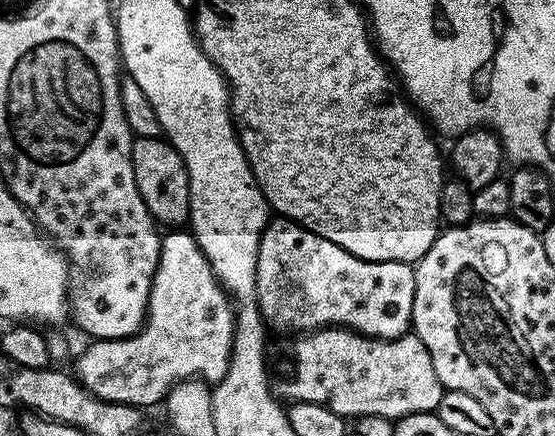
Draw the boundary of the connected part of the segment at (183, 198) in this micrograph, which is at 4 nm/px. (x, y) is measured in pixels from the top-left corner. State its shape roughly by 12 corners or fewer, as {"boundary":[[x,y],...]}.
{"boundary":[[140,136],[140,198],[162,226],[190,219],[188,164],[162,136]]}

